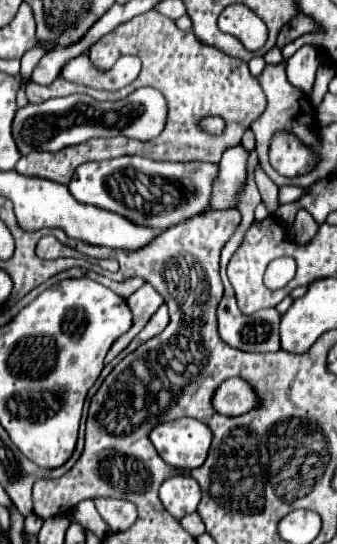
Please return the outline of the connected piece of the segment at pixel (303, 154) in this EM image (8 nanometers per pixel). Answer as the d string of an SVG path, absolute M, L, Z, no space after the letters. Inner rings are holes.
M280 130L272 136L270 142L270 164L276 172L286 178L296 178L312 172L320 156L308 148L296 134Z

